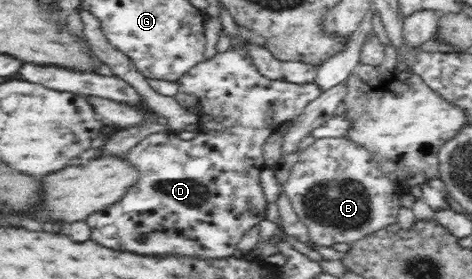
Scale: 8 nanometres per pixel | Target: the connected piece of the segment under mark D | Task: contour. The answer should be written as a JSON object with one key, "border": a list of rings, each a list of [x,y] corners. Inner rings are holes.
{"border":[[[242,38],[227,51],[198,63],[181,81],[176,81],[183,93],[198,99],[201,128],[190,140],[182,140],[171,132],[153,133],[142,139],[136,147],[132,147],[125,157],[138,166],[140,179],[126,191],[126,195],[118,203],[110,205],[106,211],[92,213],[86,219],[92,229],[90,239],[108,249],[128,253],[146,253],[156,257],[179,255],[193,259],[224,259],[234,255],[236,244],[246,231],[265,219],[268,201],[259,182],[259,173],[266,167],[262,146],[266,145],[266,139],[277,131],[279,125],[293,122],[302,113],[304,106],[316,99],[322,91],[314,82],[297,84],[285,79],[270,81],[252,62],[248,43]]]}

